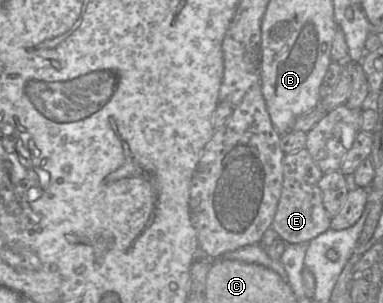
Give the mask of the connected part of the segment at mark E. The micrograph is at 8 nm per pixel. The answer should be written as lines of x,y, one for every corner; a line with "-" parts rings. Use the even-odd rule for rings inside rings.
304,147
284,155
283,185
272,229
287,244
306,243
330,229
331,219
322,203
319,181
324,174

